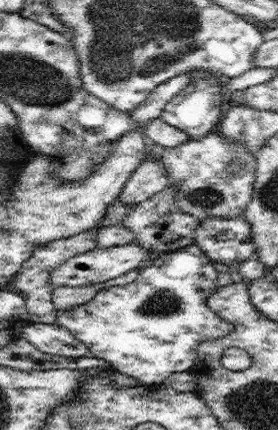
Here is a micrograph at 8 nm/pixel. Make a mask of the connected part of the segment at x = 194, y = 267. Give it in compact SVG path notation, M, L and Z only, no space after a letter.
M191 243L190 245L187 245L182 249L177 249L176 251L158 253L140 269L138 277L134 282L126 286L110 286L98 290L90 301L80 304L72 310L67 309L61 312L57 311L55 322L58 325L65 327L76 339L85 343L86 347L89 349L90 355L97 357L98 359L109 361L111 367L113 367L113 369L118 373L129 375L144 385L162 384L171 373L177 371L189 371L189 369L193 367L197 358L197 347L204 341L226 337L233 332L234 327L207 306L208 297L210 297L210 294L217 289L216 283L218 279L218 271L210 261L211 259L195 243Z

